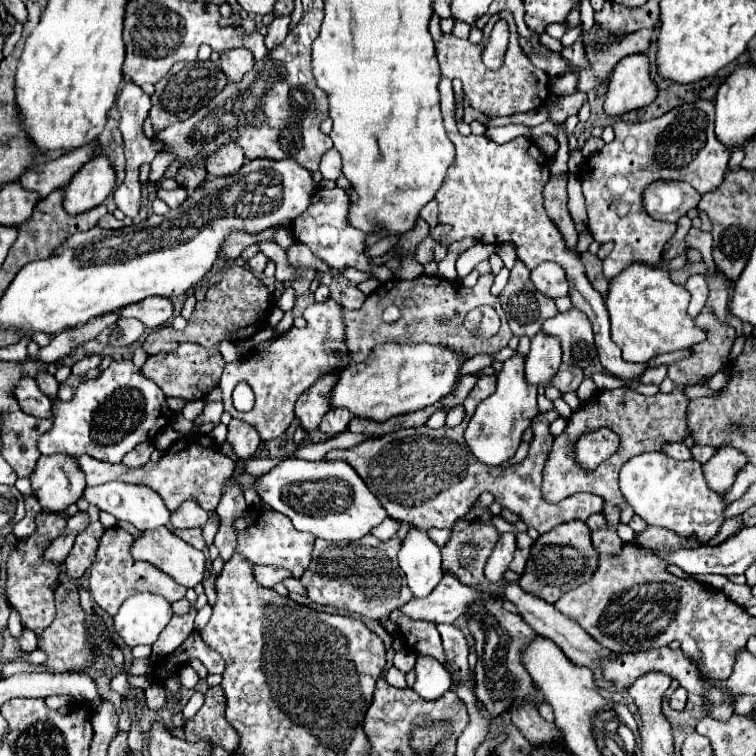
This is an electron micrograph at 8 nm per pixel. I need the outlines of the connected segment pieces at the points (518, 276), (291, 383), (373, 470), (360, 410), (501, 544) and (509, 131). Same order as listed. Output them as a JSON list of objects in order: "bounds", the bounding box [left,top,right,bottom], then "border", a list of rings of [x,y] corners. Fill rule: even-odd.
[{"bounds":[499,259,557,337],"border":[[[517,259],[507,285],[499,293],[499,301],[507,313],[509,327],[517,337],[533,337],[537,329],[541,329],[541,321],[557,315],[555,301],[551,297],[545,297],[543,293],[537,293],[529,277],[531,271],[525,267],[523,261]]]},{"bounds":[221,297,345,441],"border":[[[331,297],[325,303],[313,303],[305,309],[307,327],[297,329],[291,327],[287,333],[279,335],[273,345],[267,351],[257,351],[253,349],[249,355],[235,363],[227,363],[225,371],[221,375],[221,391],[223,391],[223,405],[225,411],[231,417],[237,417],[249,425],[253,425],[263,441],[275,439],[287,431],[291,421],[295,419],[295,401],[305,389],[309,389],[317,377],[327,373],[329,369],[335,367],[335,349],[343,351],[345,349],[345,327],[341,321],[341,305],[335,303]],[[245,381],[253,393],[255,393],[255,407],[249,413],[241,413],[233,407],[231,403],[231,393],[237,387],[237,383]]]},{"bounds":[325,375,601,533],"border":[[[487,375],[477,381],[471,395],[465,399],[465,419],[457,427],[439,427],[439,429],[427,429],[423,427],[409,427],[409,429],[397,429],[395,433],[383,435],[379,439],[369,439],[353,449],[343,451],[331,451],[325,459],[343,459],[361,475],[361,479],[367,483],[371,493],[379,499],[379,503],[385,507],[387,515],[417,525],[419,529],[429,531],[431,527],[439,529],[451,529],[457,519],[461,519],[471,505],[477,501],[477,497],[485,491],[489,491],[495,501],[517,513],[527,527],[535,527],[539,533],[547,533],[553,527],[569,521],[585,521],[593,513],[601,513],[601,501],[599,495],[591,493],[575,493],[559,503],[549,503],[541,495],[541,481],[543,481],[543,468],[548,459],[555,437],[549,432],[550,422],[543,422],[542,415],[555,415],[559,413],[549,410],[537,415],[530,426],[533,430],[533,438],[529,444],[528,456],[520,463],[512,464],[505,470],[501,466],[487,467],[479,463],[469,451],[467,443],[463,441],[463,431],[477,407],[479,401],[485,401],[495,393],[497,377]],[[445,463],[447,463],[447,475],[445,475]]]},{"bounds":[331,345,467,421],"border":[[[377,345],[365,361],[351,363],[339,373],[339,381],[331,395],[331,407],[345,407],[357,417],[369,417],[375,421],[387,421],[395,415],[419,411],[439,403],[455,389],[467,359],[467,353],[455,353],[453,349],[445,349],[445,345]]]},{"bounds":[485,533,515,583],"border":[[[501,533],[499,541],[495,543],[495,547],[485,563],[485,577],[491,583],[501,581],[503,573],[507,571],[511,559],[513,559],[513,553],[515,553],[515,533]]]},{"bounds":[486,124,531,144],"border":[[[509,124],[502,127],[490,127],[486,130],[486,135],[496,143],[503,144],[513,140],[518,136],[525,136],[531,132],[531,128],[520,124]]]}]

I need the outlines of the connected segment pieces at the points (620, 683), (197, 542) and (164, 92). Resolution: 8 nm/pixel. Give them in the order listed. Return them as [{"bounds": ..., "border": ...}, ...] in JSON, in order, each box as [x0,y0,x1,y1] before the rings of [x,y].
[{"bounds":[603,647,707,695],"border":[[[659,647],[659,649],[645,649],[645,651],[637,651],[637,653],[617,653],[615,659],[605,661],[603,669],[603,677],[607,683],[613,685],[613,689],[617,693],[623,693],[625,689],[629,689],[633,685],[633,681],[637,681],[637,677],[657,671],[657,673],[667,673],[671,679],[679,681],[681,687],[685,687],[689,693],[697,693],[701,695],[707,689],[707,683],[701,679],[697,667],[683,655],[681,649],[671,649],[671,647]]]},{"bounds":[173,528,206,550],"border":[[[190,528],[190,529],[176,529],[173,531],[173,534],[181,537],[186,543],[191,543],[191,546],[204,550],[206,548],[206,543],[203,538],[203,531],[199,528]]]},{"bounds":[149,61,227,133],"border":[[[193,61],[193,63],[173,65],[167,77],[163,77],[155,85],[155,93],[151,95],[153,107],[149,111],[149,119],[153,123],[155,133],[197,113],[197,109],[201,109],[201,105],[207,105],[221,89],[225,89],[225,85],[227,85],[227,77],[213,61]]]}]

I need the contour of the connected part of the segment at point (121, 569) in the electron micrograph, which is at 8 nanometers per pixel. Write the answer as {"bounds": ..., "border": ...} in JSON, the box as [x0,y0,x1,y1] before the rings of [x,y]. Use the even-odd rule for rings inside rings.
{"bounds":[89,527,187,615],"border":[[[111,527],[101,537],[97,557],[95,557],[93,565],[89,567],[89,589],[91,589],[91,595],[97,601],[97,605],[103,607],[109,615],[115,615],[119,611],[121,603],[135,593],[143,593],[143,591],[159,593],[173,603],[173,601],[183,599],[185,591],[187,591],[183,585],[177,585],[167,573],[161,573],[161,569],[157,569],[155,565],[135,561],[127,547],[127,531],[121,527]]]}

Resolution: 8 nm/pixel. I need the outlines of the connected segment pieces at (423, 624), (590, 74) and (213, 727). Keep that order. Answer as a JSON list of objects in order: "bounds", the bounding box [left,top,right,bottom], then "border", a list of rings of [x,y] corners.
[{"bounds":[389,611,445,663],"border":[[[393,611],[389,615],[389,619],[397,623],[401,635],[405,637],[407,645],[415,653],[431,655],[439,663],[445,663],[445,653],[443,653],[443,647],[441,647],[441,635],[437,631],[437,623],[433,623],[433,621],[413,621],[409,617],[399,615],[397,611]]]},{"bounds":[573,21,661,91],"border":[[[661,21],[653,29],[641,29],[639,33],[623,35],[623,37],[611,37],[609,33],[593,27],[585,35],[585,51],[591,61],[591,71],[573,67],[573,71],[579,71],[579,91],[591,91],[597,87],[601,79],[607,79],[611,69],[627,55],[631,53],[647,53],[653,33],[661,27]]]},{"bounds":[185,687,239,753],"border":[[[221,687],[207,689],[205,705],[195,713],[193,719],[185,721],[185,739],[209,739],[213,745],[221,745],[231,753],[237,749],[239,737],[237,731],[225,721],[225,695]]]}]

